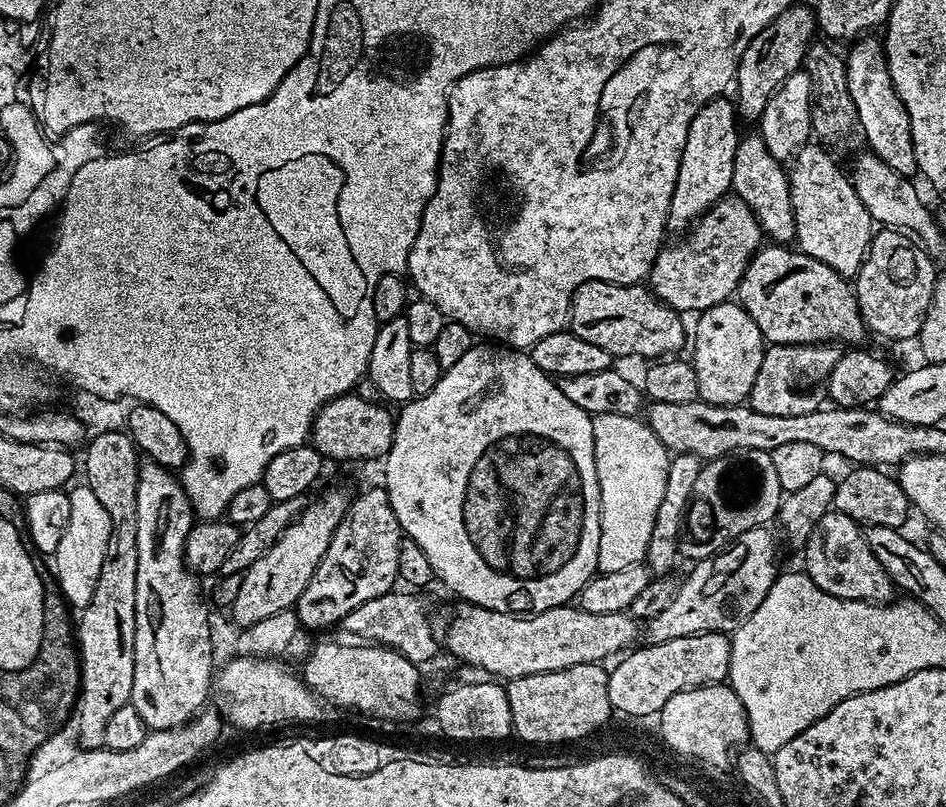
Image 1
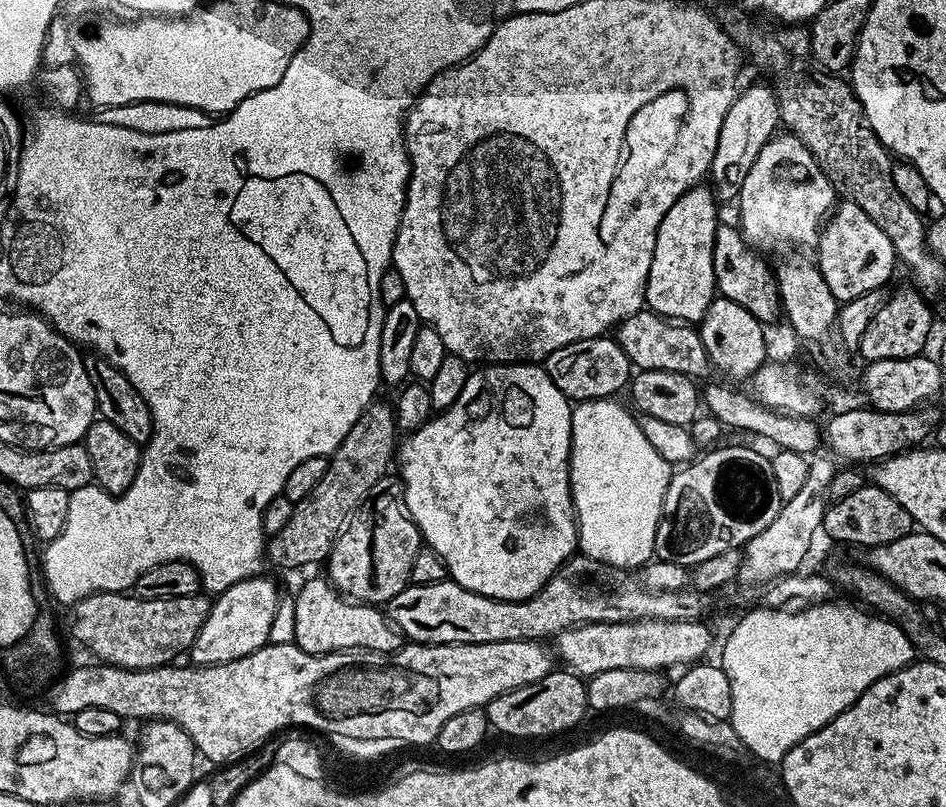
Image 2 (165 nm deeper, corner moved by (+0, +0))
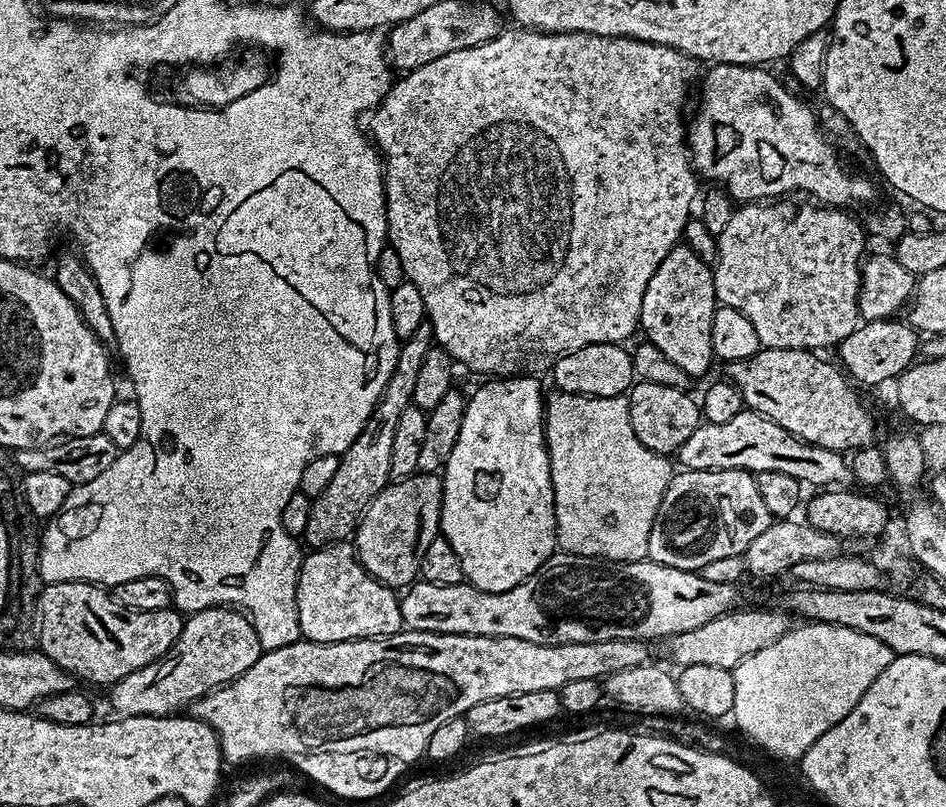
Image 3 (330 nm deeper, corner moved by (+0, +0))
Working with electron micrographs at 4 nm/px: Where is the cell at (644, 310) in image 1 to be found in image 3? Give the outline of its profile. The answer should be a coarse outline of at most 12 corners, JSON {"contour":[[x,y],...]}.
{"contour":[[761,347],[727,361],[751,411],[805,444],[871,445],[876,420],[833,361]]}

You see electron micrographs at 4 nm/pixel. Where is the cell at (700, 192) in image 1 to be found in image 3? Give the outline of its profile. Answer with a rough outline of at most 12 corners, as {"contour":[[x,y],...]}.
{"contour":[[662,258],[640,328],[686,374],[714,364],[710,264]]}

